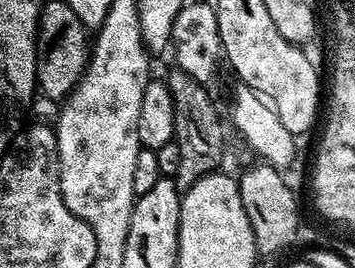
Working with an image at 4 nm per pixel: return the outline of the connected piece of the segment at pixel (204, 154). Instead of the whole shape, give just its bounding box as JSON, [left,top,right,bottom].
[168,70,226,190]

